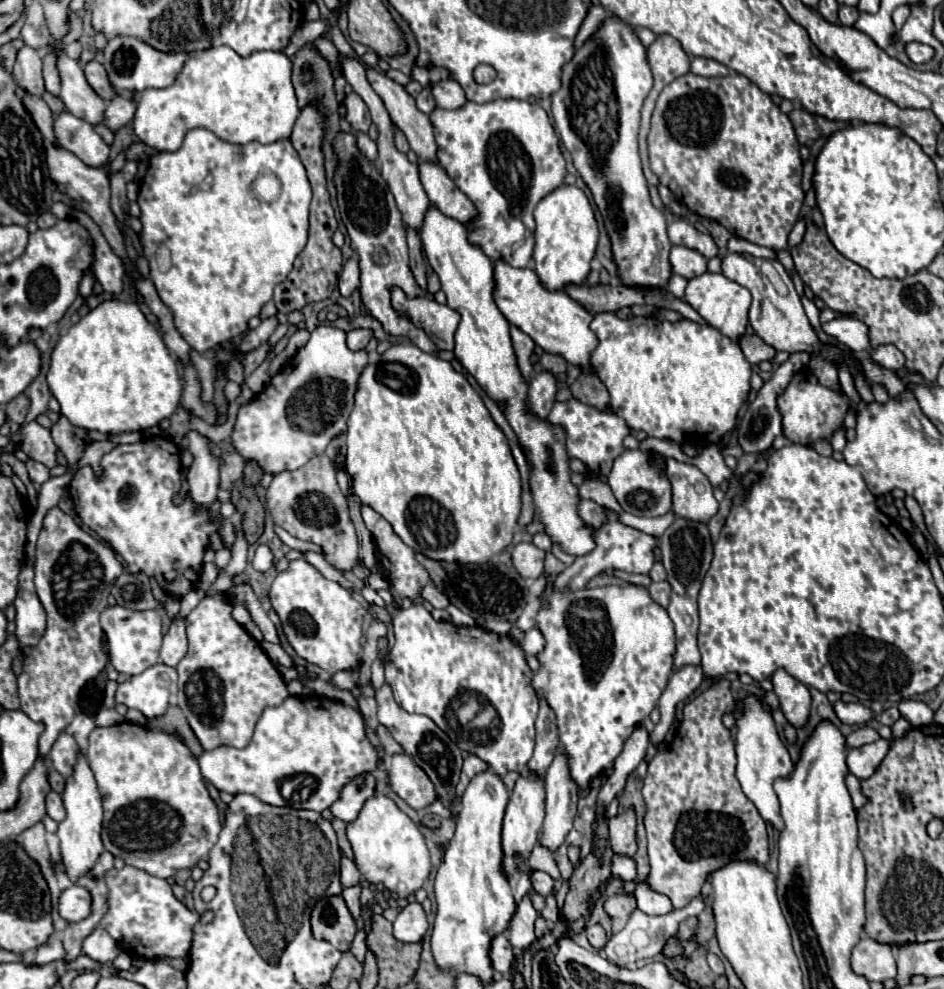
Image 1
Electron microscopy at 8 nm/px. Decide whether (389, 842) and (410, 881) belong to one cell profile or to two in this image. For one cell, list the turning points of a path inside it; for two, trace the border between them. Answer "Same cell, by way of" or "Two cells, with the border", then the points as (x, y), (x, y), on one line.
Same cell, by way of (401, 862)

